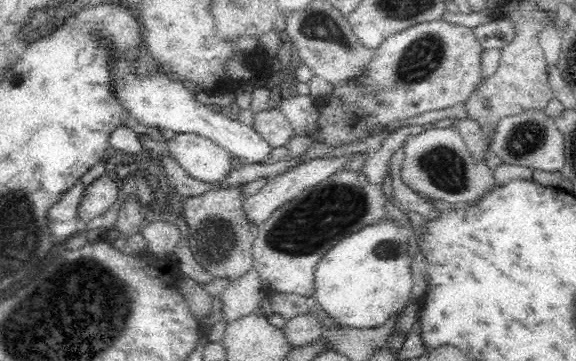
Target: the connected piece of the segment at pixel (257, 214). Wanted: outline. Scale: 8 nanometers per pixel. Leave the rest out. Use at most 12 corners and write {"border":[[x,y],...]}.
{"border":[[349,157],[314,158],[272,177],[244,198],[256,228],[280,206],[348,166]]}

